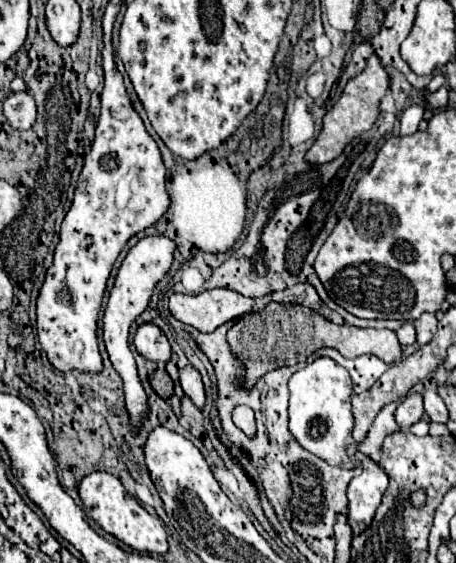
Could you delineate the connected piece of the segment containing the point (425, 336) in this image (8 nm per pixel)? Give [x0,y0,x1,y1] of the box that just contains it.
[413,314,437,346]

